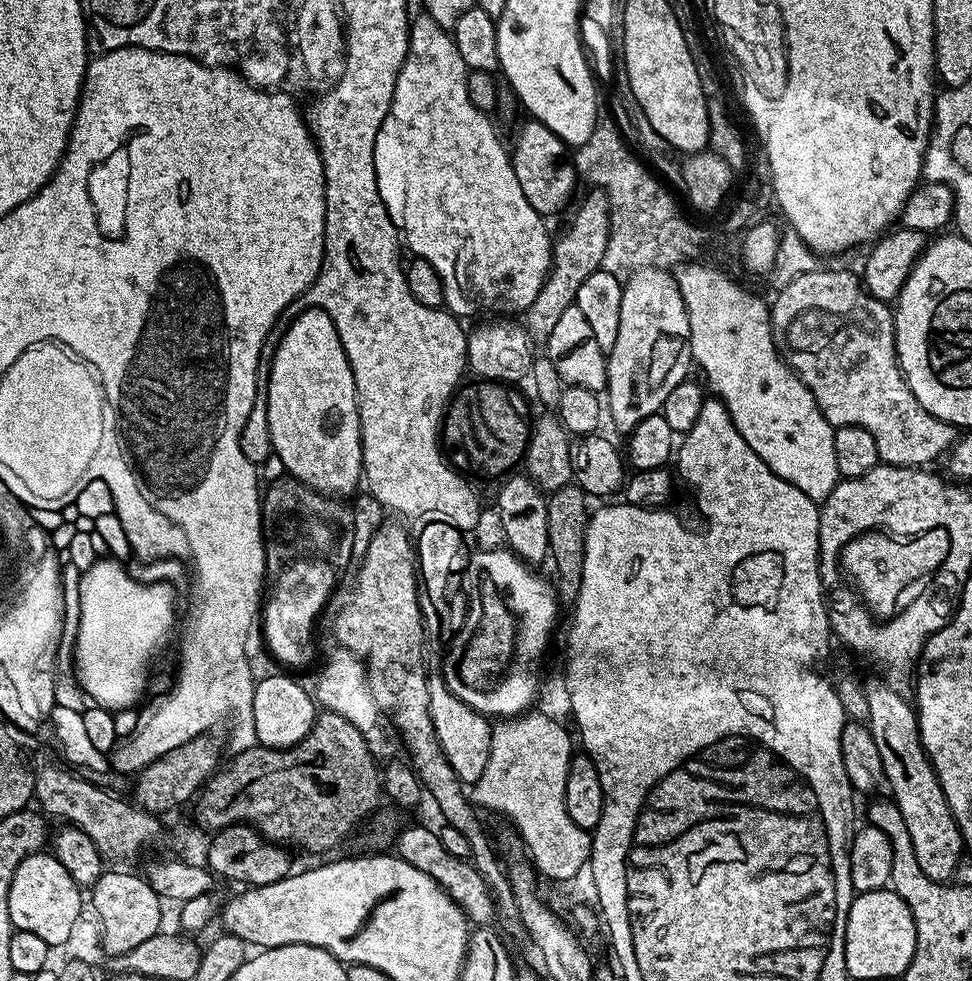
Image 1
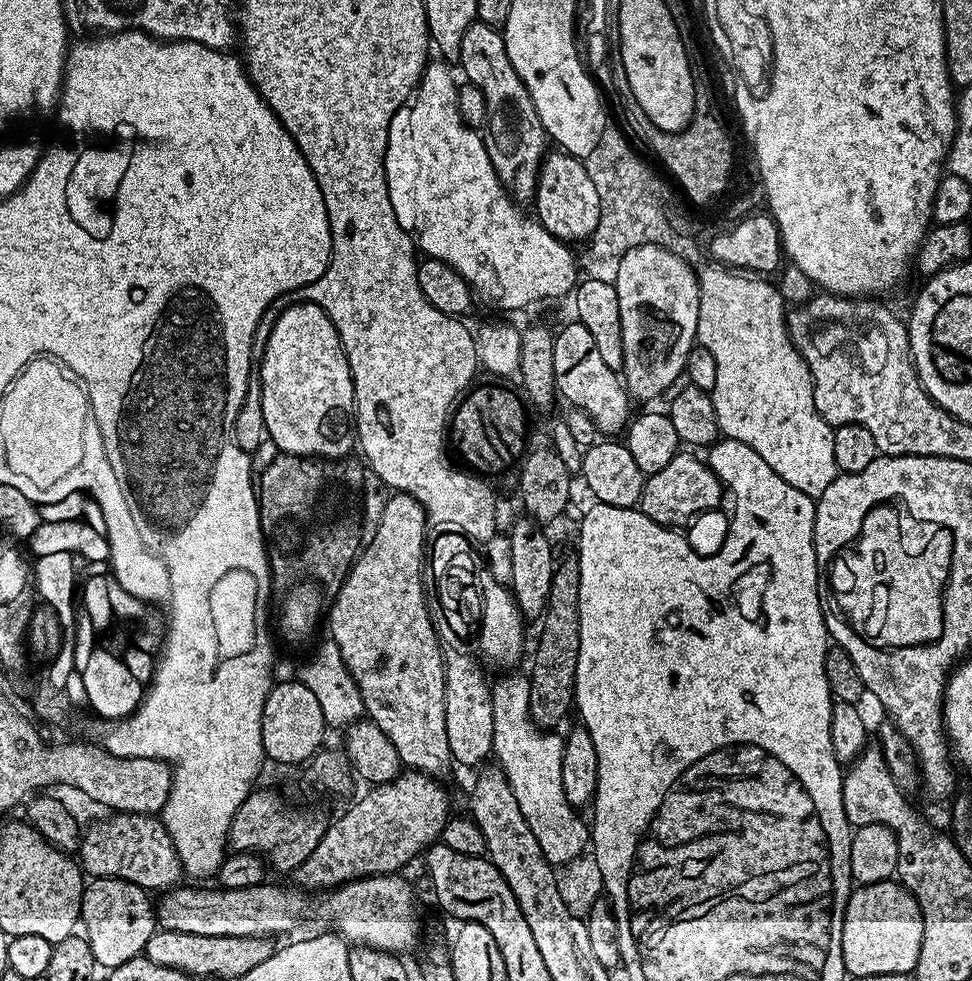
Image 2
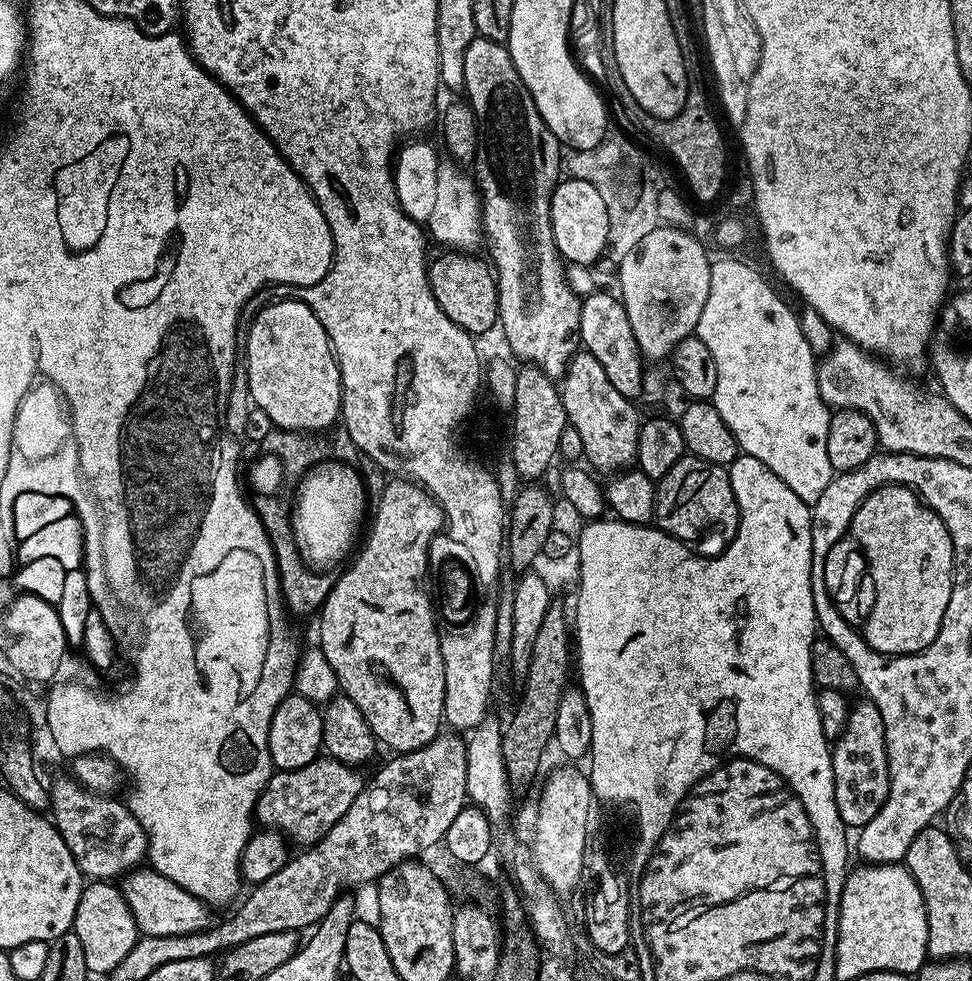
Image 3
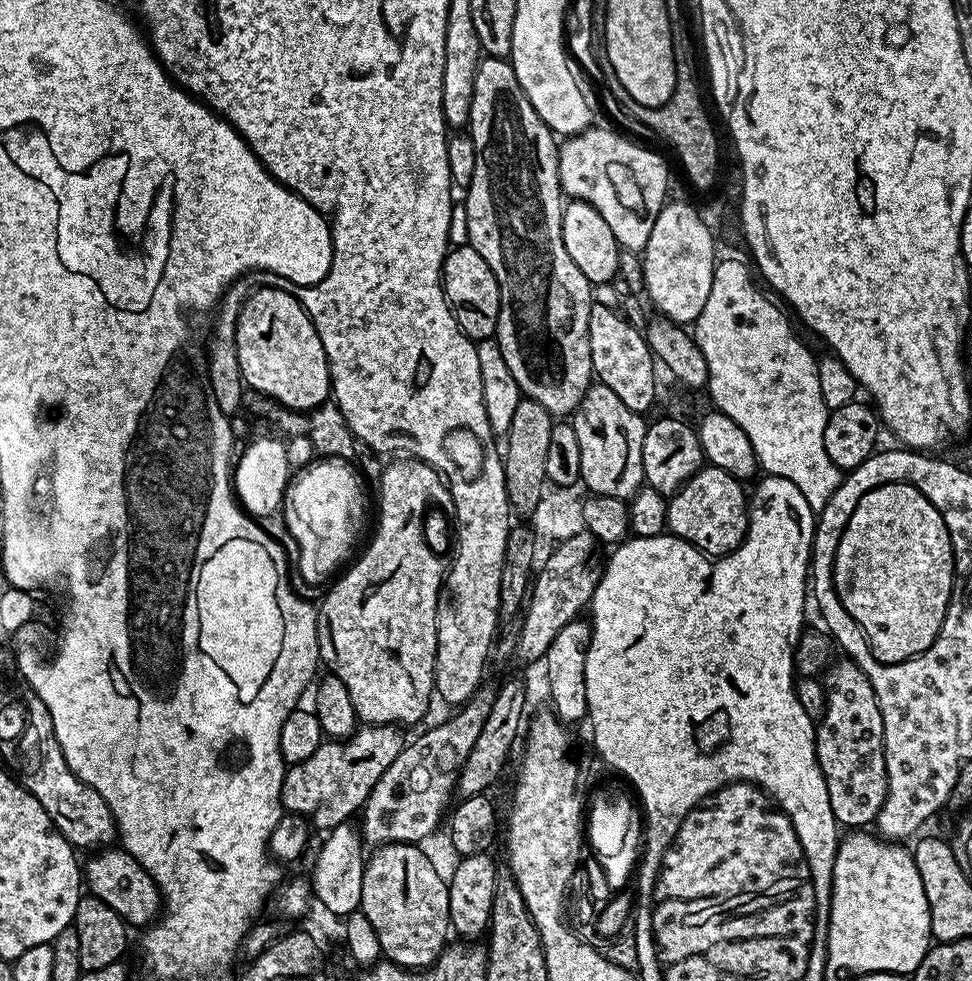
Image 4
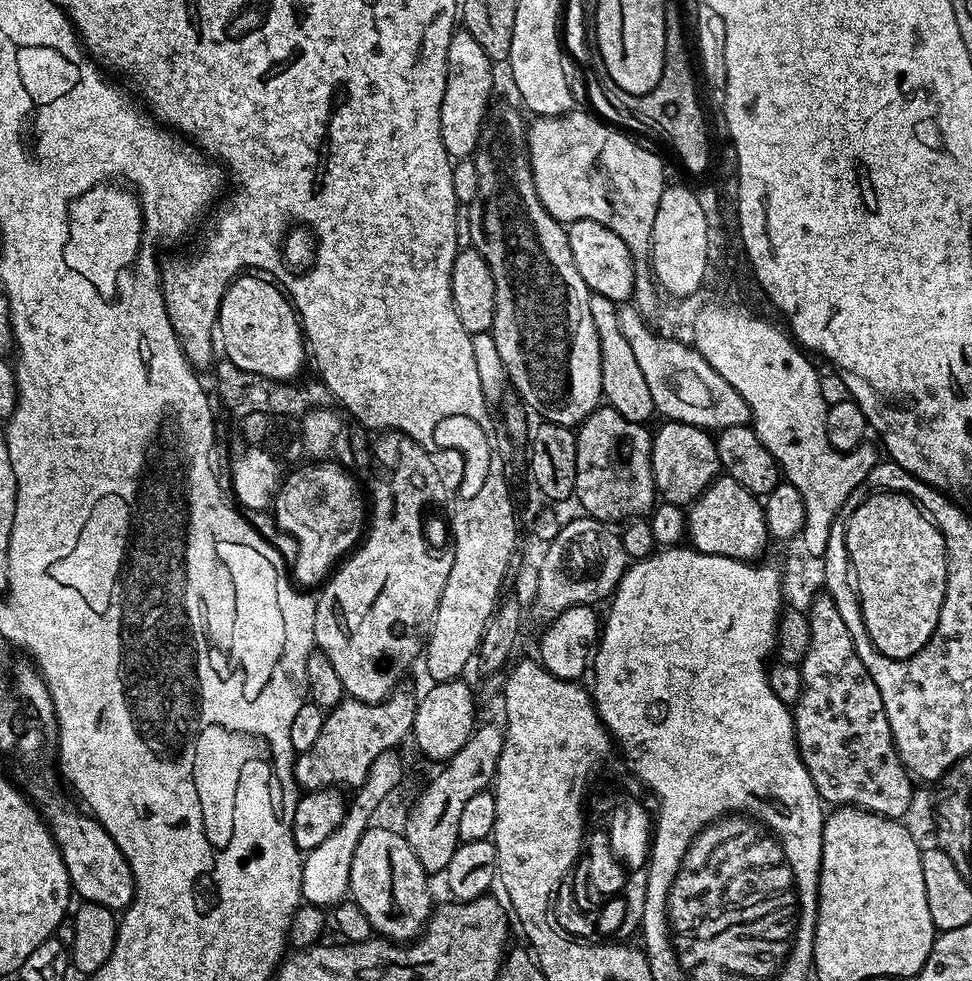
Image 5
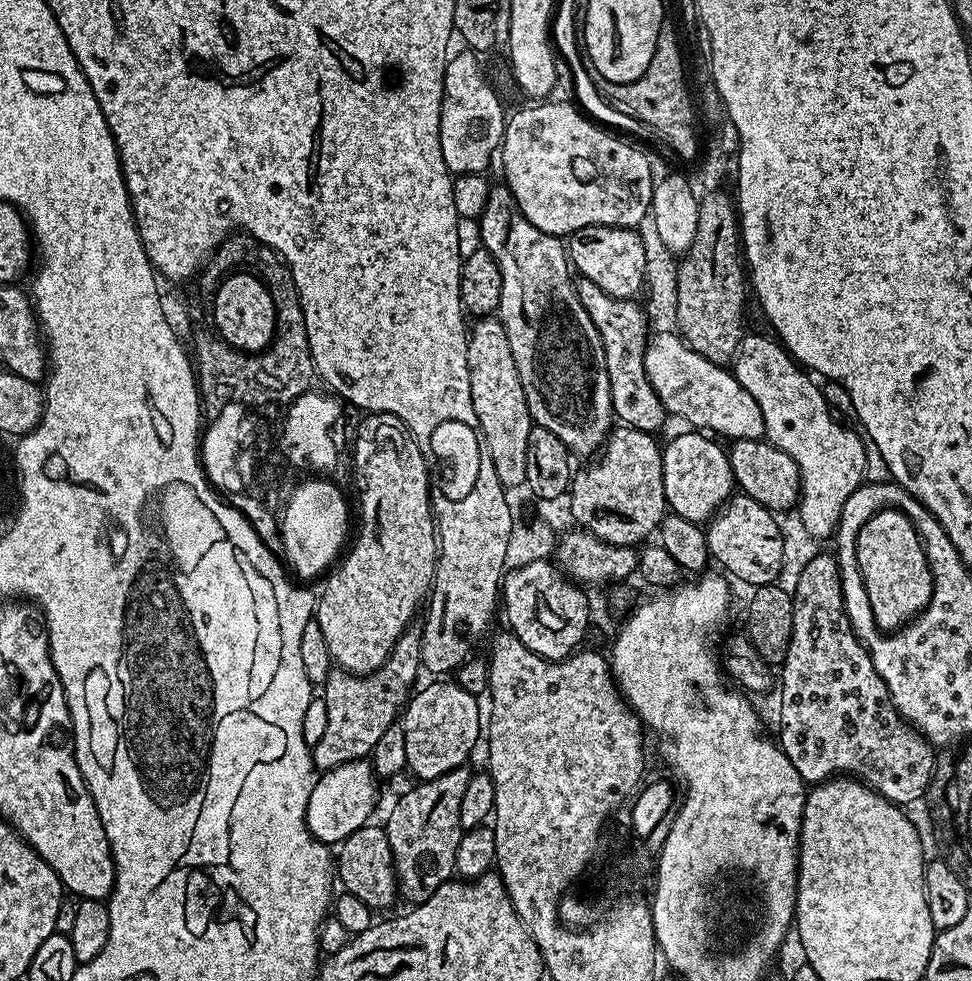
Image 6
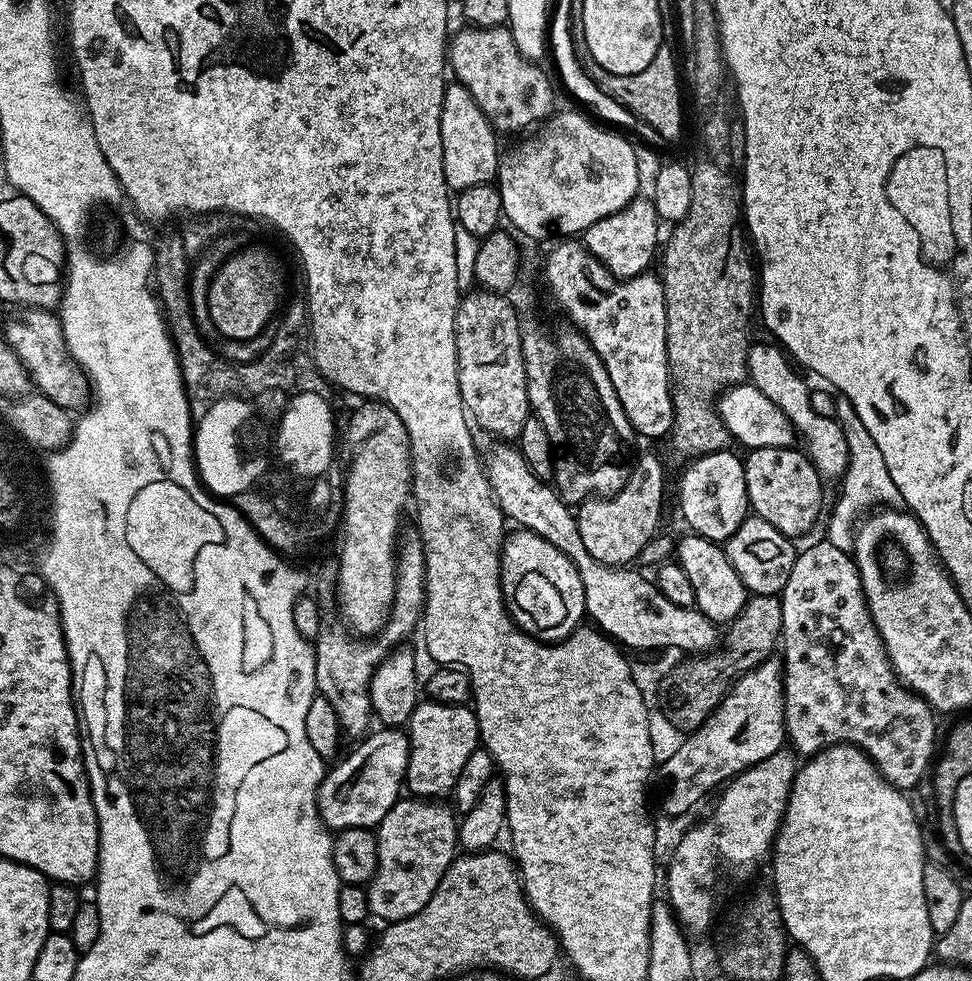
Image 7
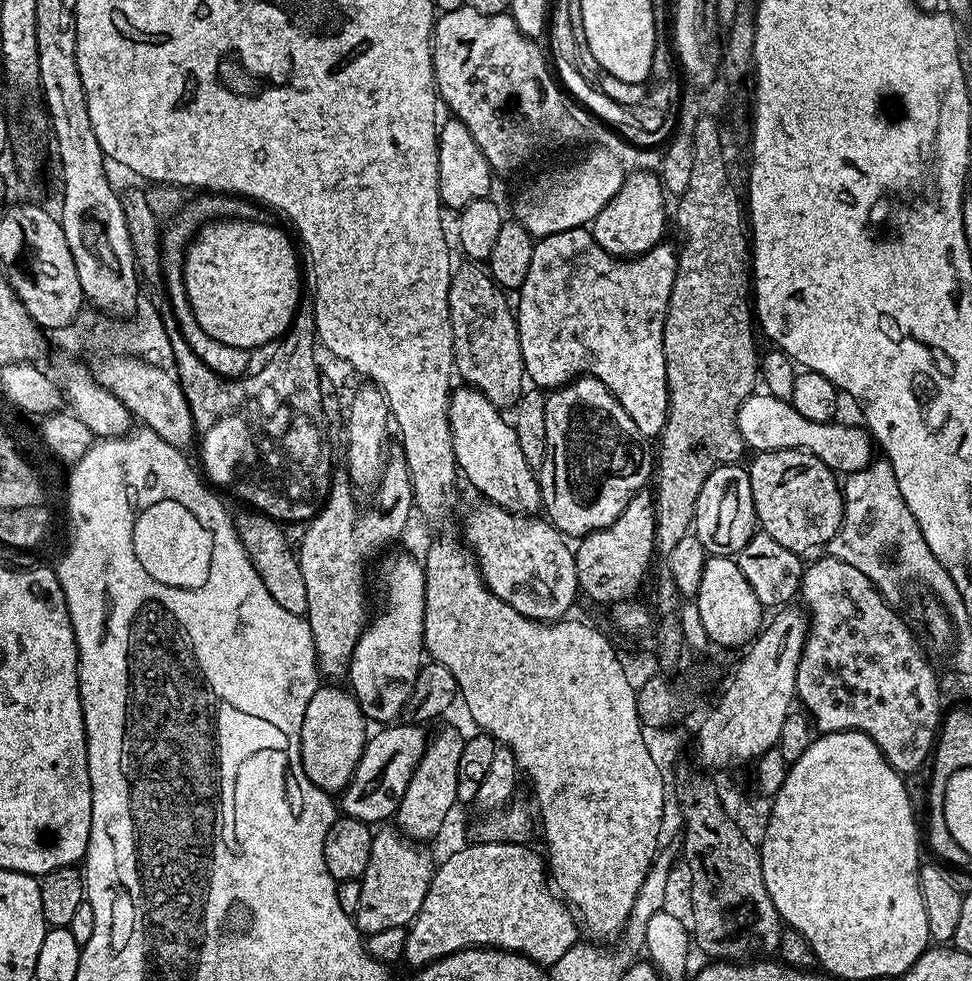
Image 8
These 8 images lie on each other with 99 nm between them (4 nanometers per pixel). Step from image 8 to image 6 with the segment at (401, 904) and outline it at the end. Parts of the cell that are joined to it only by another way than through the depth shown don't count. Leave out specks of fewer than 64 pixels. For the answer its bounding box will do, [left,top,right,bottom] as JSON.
[383,766,469,905]

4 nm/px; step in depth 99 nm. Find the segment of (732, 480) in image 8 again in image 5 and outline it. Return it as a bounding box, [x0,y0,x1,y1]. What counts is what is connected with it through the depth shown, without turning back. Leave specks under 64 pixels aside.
[652,420,721,505]

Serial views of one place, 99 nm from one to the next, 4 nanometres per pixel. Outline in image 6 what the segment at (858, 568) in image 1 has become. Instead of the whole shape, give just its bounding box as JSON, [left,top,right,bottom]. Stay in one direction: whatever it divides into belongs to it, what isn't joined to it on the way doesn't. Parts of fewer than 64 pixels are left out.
[856,508,932,632]

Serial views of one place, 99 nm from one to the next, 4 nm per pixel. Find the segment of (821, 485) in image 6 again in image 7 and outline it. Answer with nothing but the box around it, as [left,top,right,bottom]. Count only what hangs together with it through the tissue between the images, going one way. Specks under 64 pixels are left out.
[747,343,848,481]

